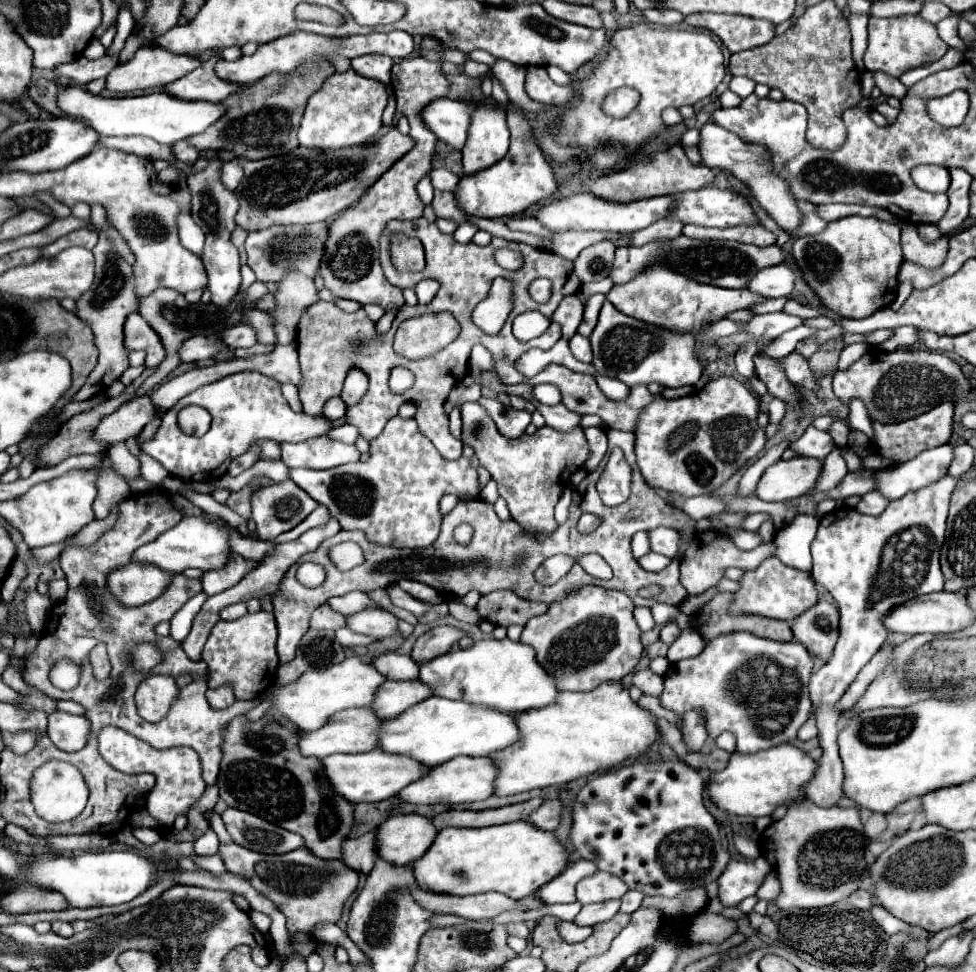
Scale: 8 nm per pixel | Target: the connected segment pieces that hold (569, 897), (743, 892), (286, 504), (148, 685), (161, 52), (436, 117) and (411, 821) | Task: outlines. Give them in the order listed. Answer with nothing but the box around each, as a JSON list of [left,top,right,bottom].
[[538,859,598,905],[718,857,772,907],[252,481,318,541],[136,675,174,723],[106,44,202,93],[422,99,476,151],[378,813,438,865]]

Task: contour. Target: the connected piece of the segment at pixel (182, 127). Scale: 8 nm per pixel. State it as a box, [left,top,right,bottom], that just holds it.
[58,87,226,145]

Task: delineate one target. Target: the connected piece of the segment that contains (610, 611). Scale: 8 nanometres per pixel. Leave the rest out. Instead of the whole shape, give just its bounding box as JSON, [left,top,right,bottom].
[522,585,642,691]

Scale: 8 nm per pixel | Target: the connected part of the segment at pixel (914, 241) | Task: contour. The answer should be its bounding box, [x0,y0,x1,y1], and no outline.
[901,225,948,267]

